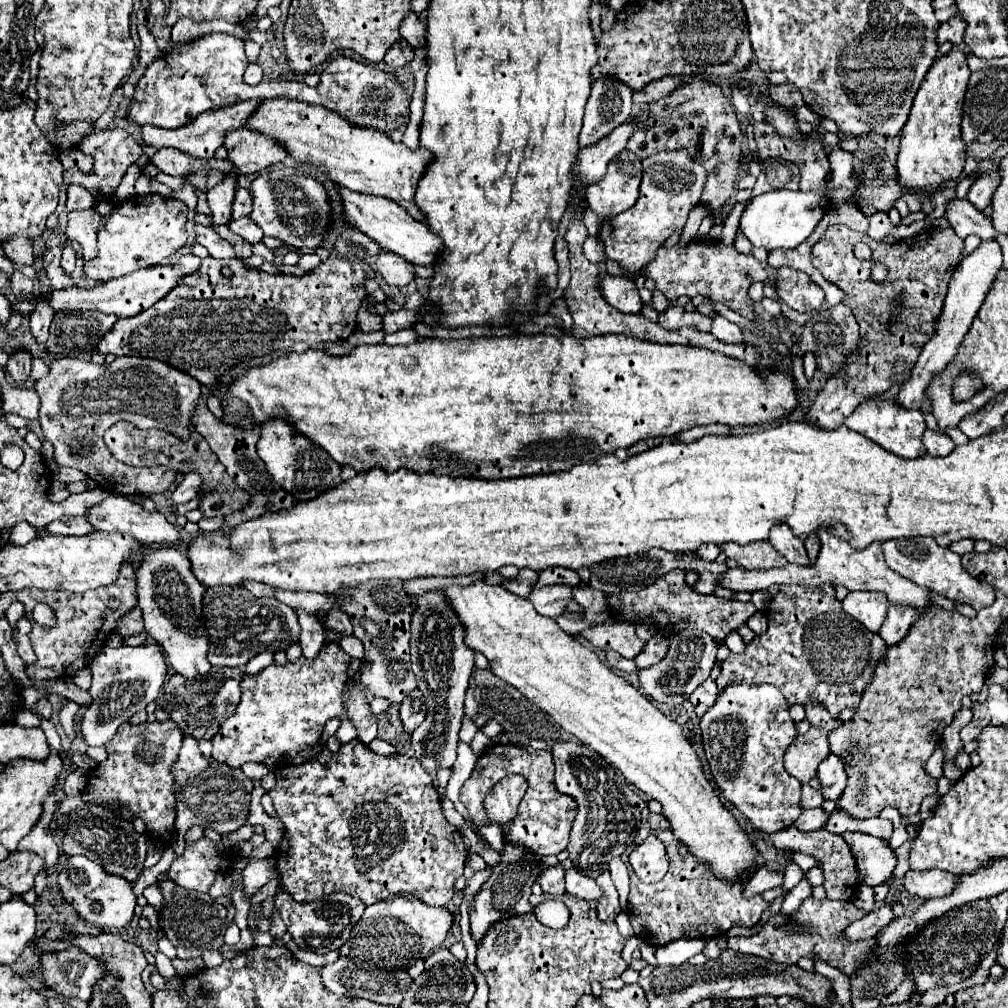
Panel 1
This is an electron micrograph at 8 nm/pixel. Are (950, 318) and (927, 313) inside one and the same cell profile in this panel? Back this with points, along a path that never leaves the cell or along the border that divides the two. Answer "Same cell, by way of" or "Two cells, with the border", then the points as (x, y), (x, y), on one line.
Two cells, with the border (902, 383), (908, 380), (922, 348), (936, 333), (936, 322), (944, 307), (948, 284), (960, 262)

